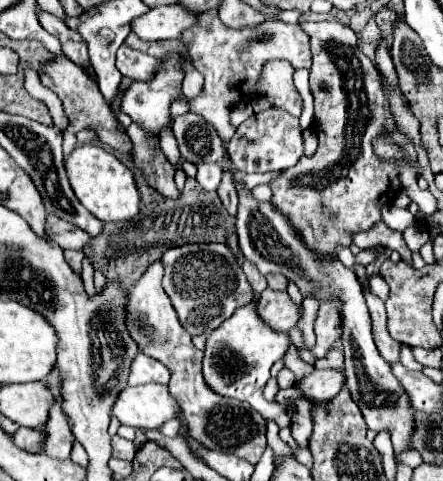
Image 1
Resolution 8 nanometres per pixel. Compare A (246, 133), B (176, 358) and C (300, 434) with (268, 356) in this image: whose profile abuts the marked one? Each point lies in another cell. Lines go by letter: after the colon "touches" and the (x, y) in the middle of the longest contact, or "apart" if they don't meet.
A: apart
B: touches (218, 392)
C: touches (291, 415)

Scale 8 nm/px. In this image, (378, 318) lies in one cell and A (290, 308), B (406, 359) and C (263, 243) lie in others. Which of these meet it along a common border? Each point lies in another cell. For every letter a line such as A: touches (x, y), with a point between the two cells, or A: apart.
A: apart
B: touches (399, 353)
C: touches (371, 331)

